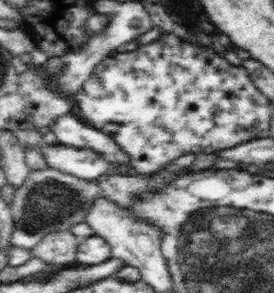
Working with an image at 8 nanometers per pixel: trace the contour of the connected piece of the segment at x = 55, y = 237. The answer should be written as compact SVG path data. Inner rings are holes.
M68 230L55 231L45 235L40 243L31 249L31 252L33 257L46 263L56 264L59 267L73 265L80 240L80 237L74 236Z

